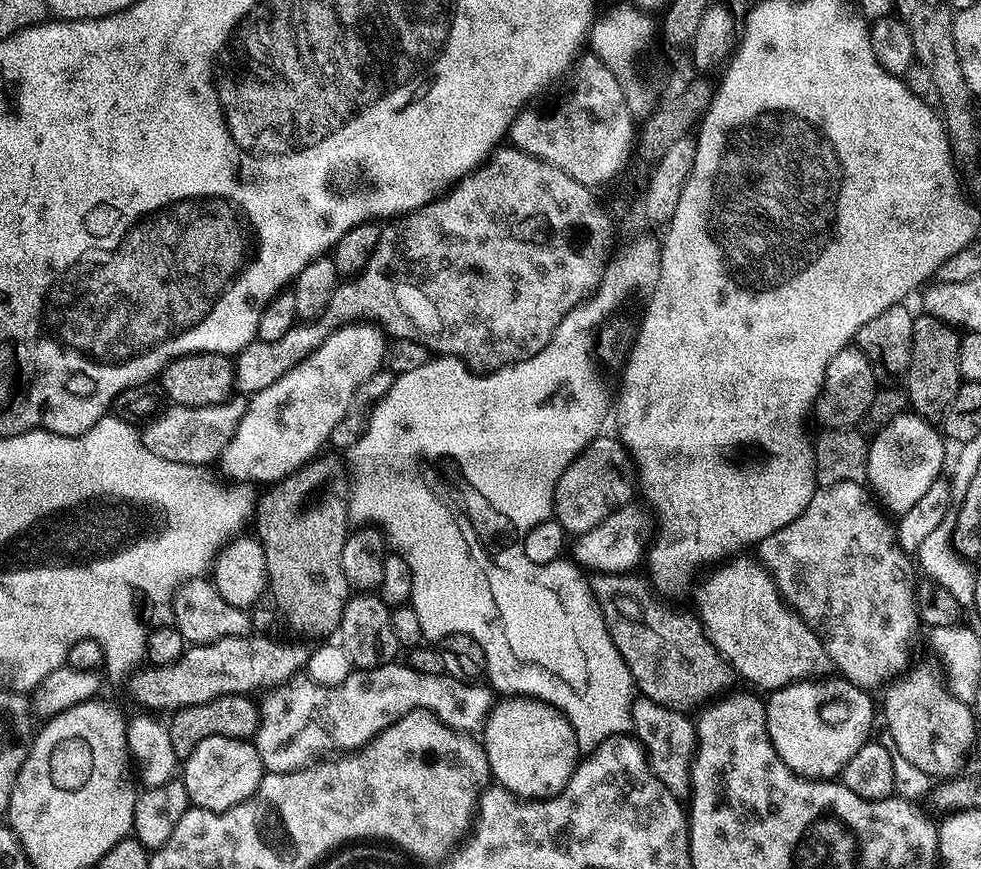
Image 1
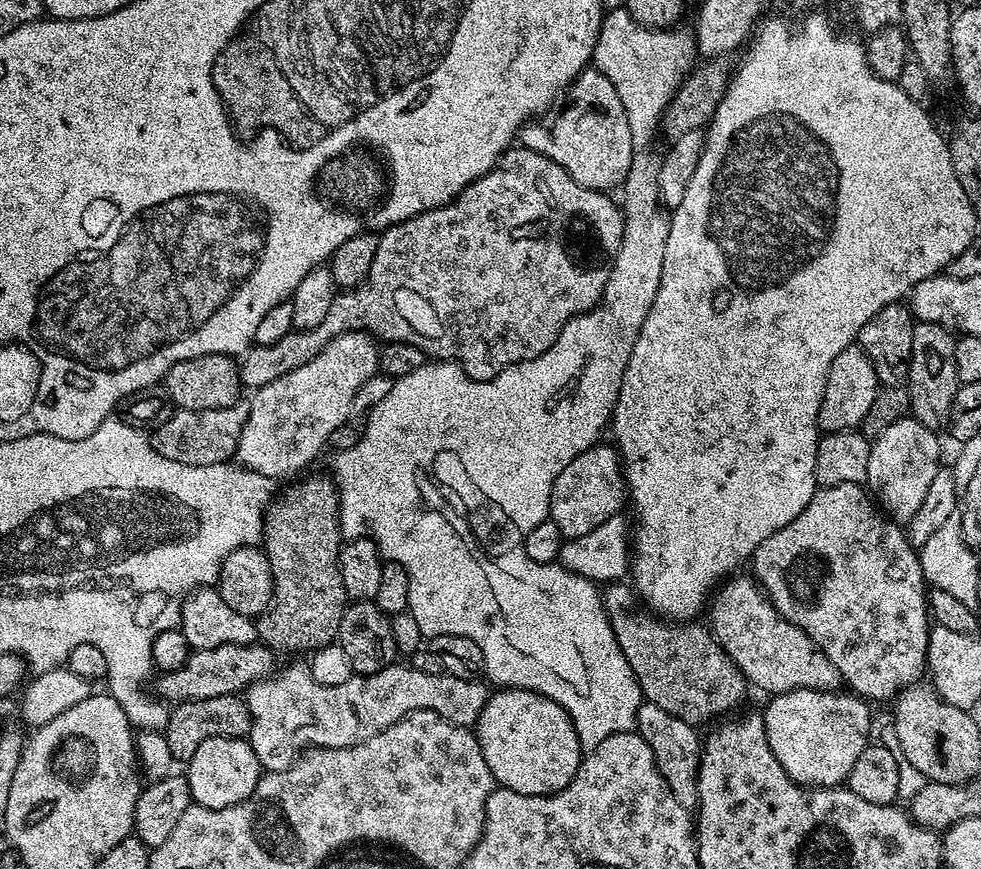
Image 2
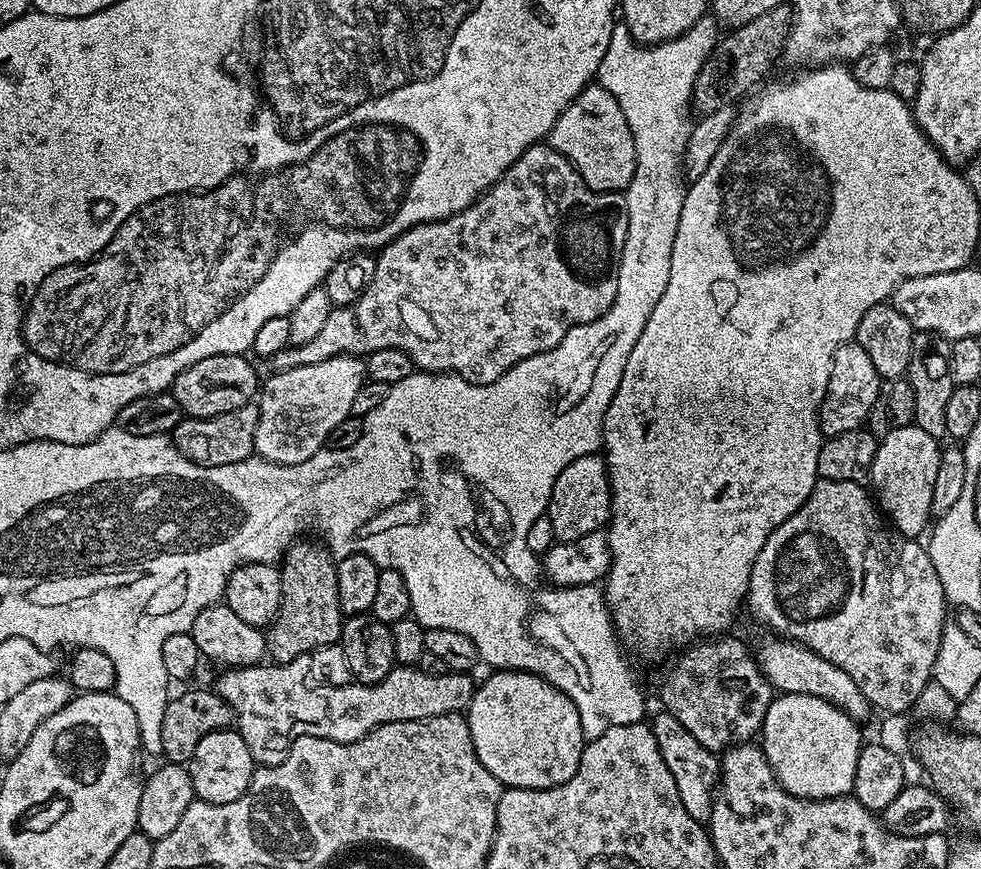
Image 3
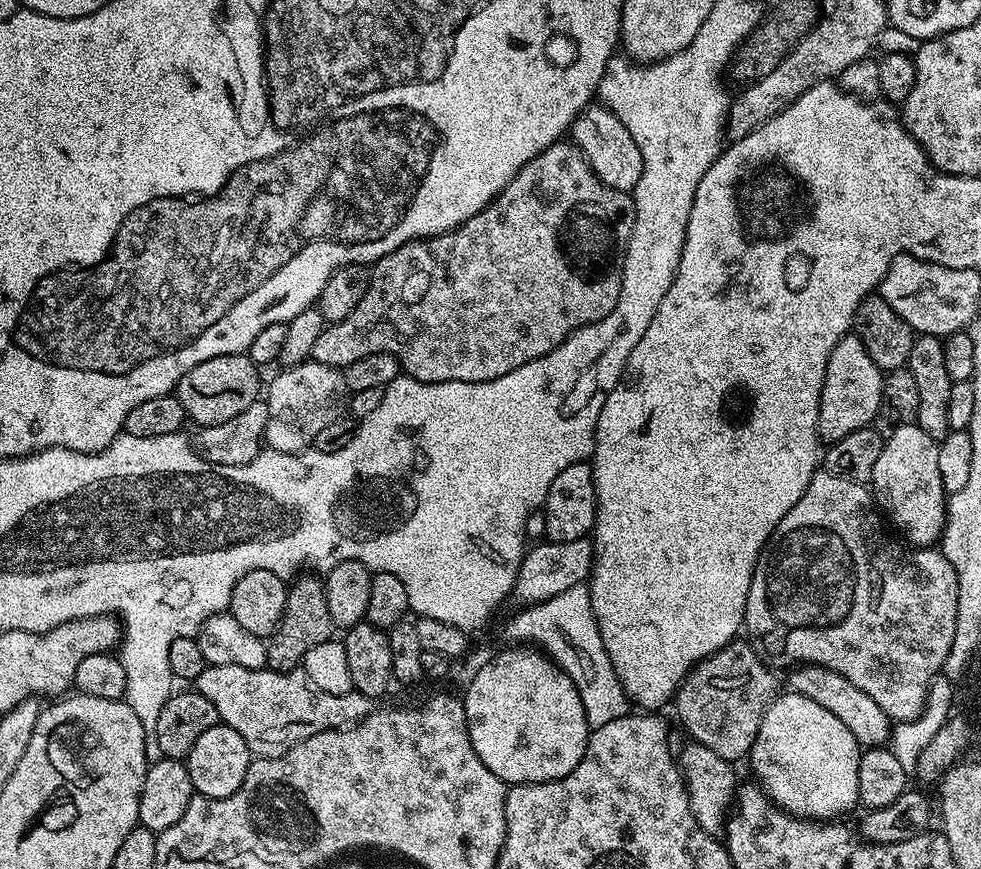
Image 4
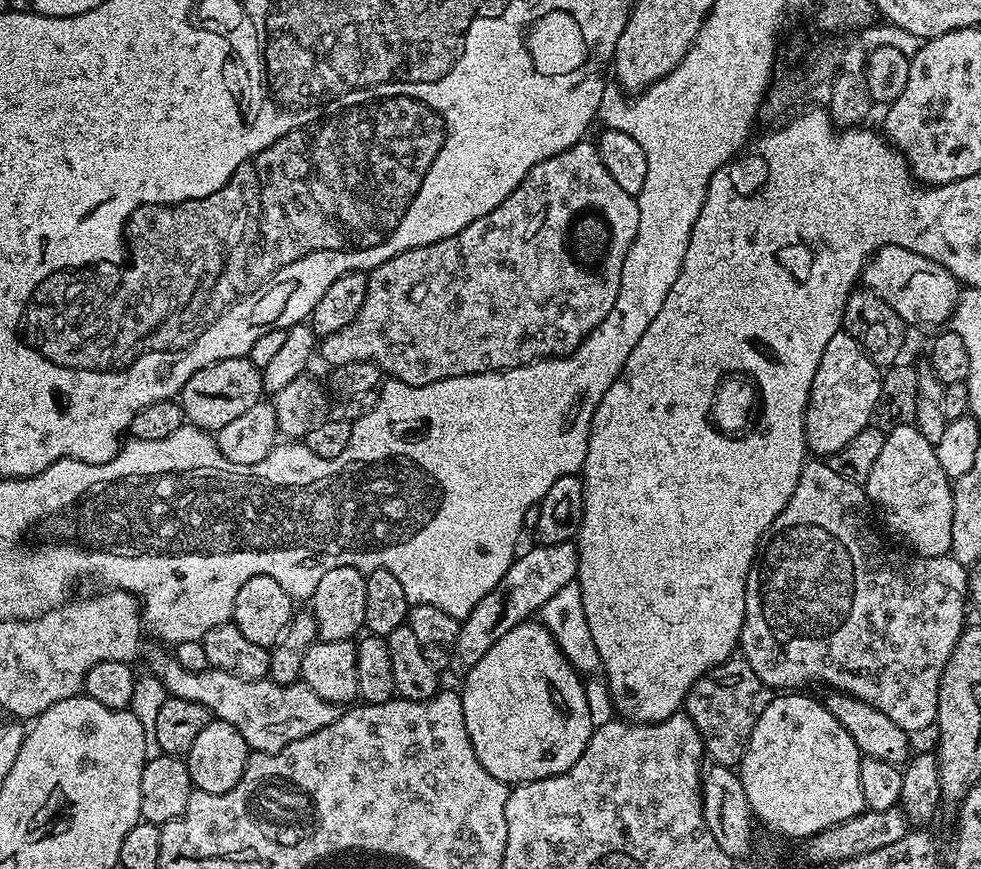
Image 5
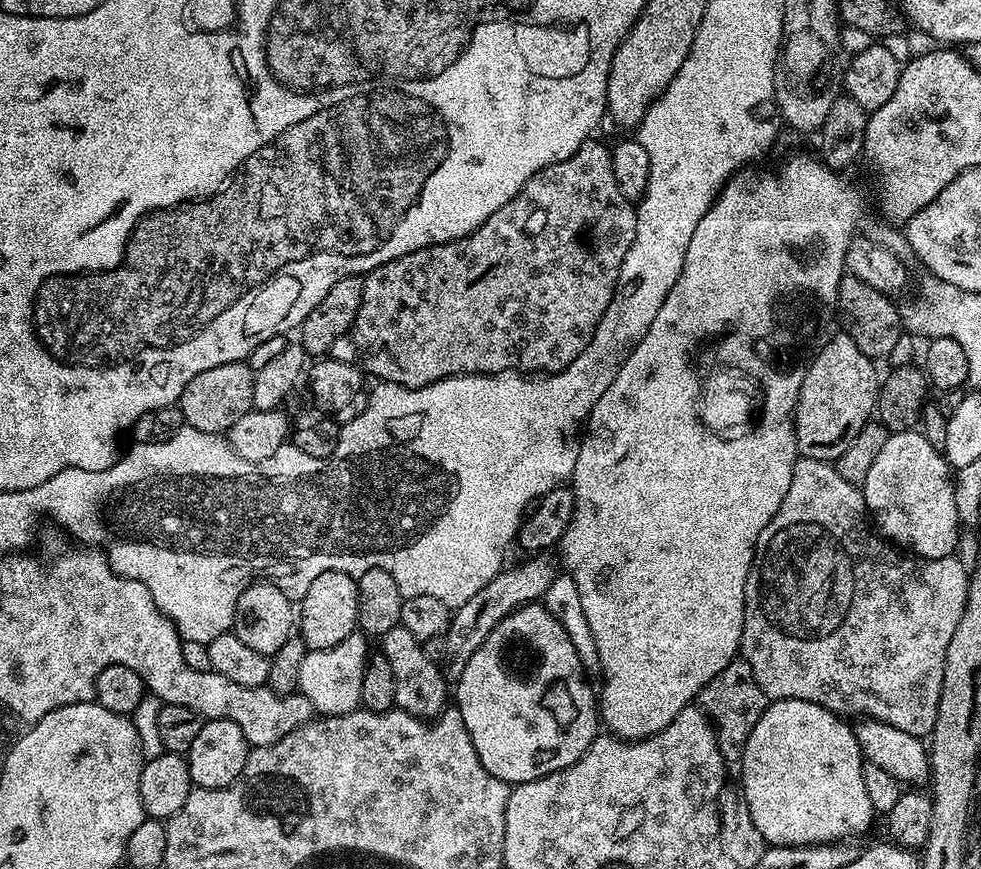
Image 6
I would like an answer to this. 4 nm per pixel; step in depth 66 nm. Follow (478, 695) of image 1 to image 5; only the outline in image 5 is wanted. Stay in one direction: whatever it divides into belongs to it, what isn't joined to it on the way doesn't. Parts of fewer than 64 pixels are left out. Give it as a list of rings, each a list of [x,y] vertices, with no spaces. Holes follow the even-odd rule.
[[[171,655],[158,657],[152,668],[160,675],[159,683],[168,696],[186,698],[186,702],[206,706],[215,719],[230,722],[230,726],[242,734],[252,752],[282,750],[282,746],[314,734],[322,730],[322,726],[330,726],[330,722],[337,720],[341,714],[337,705],[326,702],[326,698],[318,698],[318,694],[314,694],[314,690],[303,682],[275,684],[267,678],[247,680],[211,666],[201,672],[191,672],[182,670],[182,666],[178,666]]]

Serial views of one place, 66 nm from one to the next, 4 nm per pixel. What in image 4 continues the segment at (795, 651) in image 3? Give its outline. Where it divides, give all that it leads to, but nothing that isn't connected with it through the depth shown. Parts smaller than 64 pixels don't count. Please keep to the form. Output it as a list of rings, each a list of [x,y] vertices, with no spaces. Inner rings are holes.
[[[801,664],[793,667],[788,674],[787,687],[791,691],[810,698],[810,702],[818,702],[818,706],[830,710],[834,718],[846,722],[846,730],[854,734],[861,749],[879,748],[889,743],[894,722],[886,714],[886,710],[882,710],[882,706],[878,706],[878,702],[874,702],[870,694],[862,694],[862,690],[854,686],[854,682],[849,682],[848,679],[842,678],[842,674],[834,674],[829,668],[823,668],[817,664]]]

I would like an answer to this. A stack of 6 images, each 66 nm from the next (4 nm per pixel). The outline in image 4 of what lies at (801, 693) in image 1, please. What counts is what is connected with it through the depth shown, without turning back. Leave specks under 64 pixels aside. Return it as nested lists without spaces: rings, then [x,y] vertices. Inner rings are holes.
[[[788,690],[777,695],[762,718],[758,738],[750,753],[755,783],[771,798],[772,803],[790,816],[799,816],[806,820],[831,821],[840,818],[843,812],[860,804],[858,794],[858,762],[862,751],[860,743],[846,730],[846,722],[834,718],[830,710],[810,702],[802,694]]]

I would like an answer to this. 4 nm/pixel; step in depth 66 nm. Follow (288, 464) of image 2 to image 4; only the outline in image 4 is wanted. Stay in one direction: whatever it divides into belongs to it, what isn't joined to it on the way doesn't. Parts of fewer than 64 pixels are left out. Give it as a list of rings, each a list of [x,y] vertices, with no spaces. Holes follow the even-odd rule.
[[[315,362],[294,364],[280,371],[284,372],[278,373],[272,385],[266,388],[268,417],[264,431],[265,445],[279,452],[309,451],[315,445],[318,434],[322,434],[330,422],[341,419],[349,391],[344,372]]]

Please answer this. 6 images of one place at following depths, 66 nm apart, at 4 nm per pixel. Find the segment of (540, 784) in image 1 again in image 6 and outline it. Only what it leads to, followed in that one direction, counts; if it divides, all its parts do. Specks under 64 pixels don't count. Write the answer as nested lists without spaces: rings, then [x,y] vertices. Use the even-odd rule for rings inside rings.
[[[543,603],[523,604],[509,616],[504,616],[502,622],[494,626],[486,642],[482,642],[482,646],[474,650],[474,658],[466,662],[466,670],[462,670],[460,679],[454,684],[454,707],[462,714],[466,730],[470,730],[470,738],[474,742],[474,750],[478,750],[478,758],[482,758],[482,766],[486,766],[486,770],[490,770],[494,778],[505,780],[509,786],[515,786],[537,780],[546,774],[554,774],[578,762],[578,758],[584,756],[584,751],[591,746],[593,738],[598,735],[598,696],[594,688],[588,685],[587,679],[589,680],[589,677],[584,671],[584,663],[578,658],[578,650],[574,650],[574,642],[570,642],[570,634],[562,626],[562,622],[547,611]]]

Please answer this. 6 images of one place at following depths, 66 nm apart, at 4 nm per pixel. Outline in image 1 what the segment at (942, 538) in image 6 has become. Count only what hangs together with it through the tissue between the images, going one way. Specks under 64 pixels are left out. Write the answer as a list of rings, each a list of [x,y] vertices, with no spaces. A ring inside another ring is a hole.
[[[905,414],[894,418],[894,422],[890,422],[875,436],[871,437],[868,445],[868,479],[871,491],[874,493],[875,499],[889,513],[901,514],[910,510],[912,506],[918,506],[922,496],[926,494],[930,486],[934,482],[941,479],[944,468],[944,444],[945,437],[942,435],[941,429],[936,428],[931,419],[918,416],[915,414]]]

